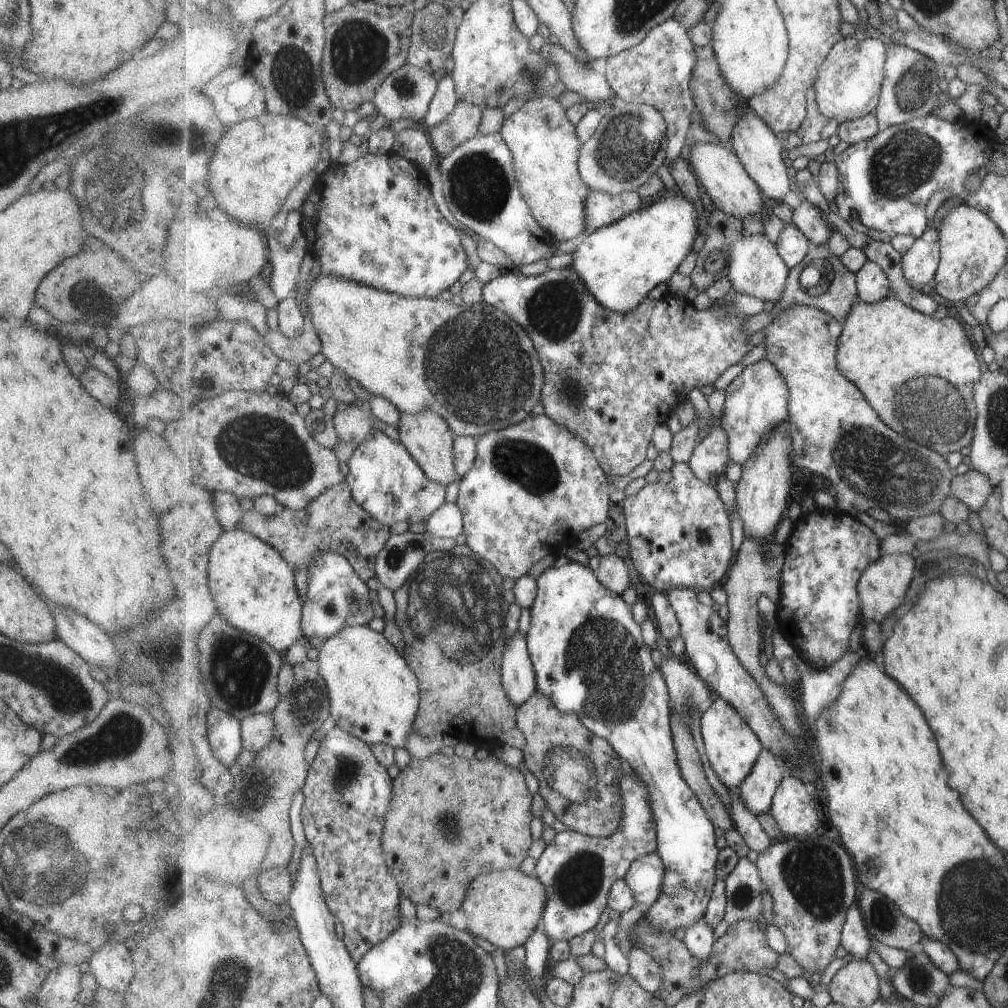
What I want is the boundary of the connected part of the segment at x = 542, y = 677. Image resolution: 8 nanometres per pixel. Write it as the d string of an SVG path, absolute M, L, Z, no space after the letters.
M564 558L552 568L549 568L542 572L538 578L538 595L535 599L534 605L530 608L531 621L528 632L525 634L530 650L532 661L536 670L536 690L545 693L556 705L562 713L568 713L575 711L581 722L594 732L597 736L608 740L615 750L624 758L625 761L630 762L634 768L634 772L638 776L638 779L646 785L648 790L648 801L653 811L654 817L657 822L658 832L658 850L664 860L666 873L662 884L661 896L657 899L655 904L652 904L645 916L646 920L655 929L662 931L663 933L674 933L680 926L687 932L687 929L695 924L697 921L705 918L708 904L710 903L714 886L717 880L717 860L719 860L719 852L721 850L717 848L717 838L715 838L715 825L709 818L707 811L703 808L699 797L696 792L688 785L688 782L683 776L677 751L676 744L671 724L671 708L670 708L670 694L668 684L665 682L664 674L658 667L658 664L654 660L652 650L646 645L646 640L643 640L643 634L641 634L641 626L633 620L633 614L631 614L631 608L627 605L627 602L621 598L620 594L608 589L597 576L595 570L591 570L588 565L580 564L576 560Z

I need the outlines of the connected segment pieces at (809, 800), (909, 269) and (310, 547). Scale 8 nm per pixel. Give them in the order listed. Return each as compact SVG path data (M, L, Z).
M786 773L770 808L785 836L815 835L815 830L821 826L820 810L809 786L795 775Z
M930 227L923 236L916 237L911 250L903 255L903 270L906 279L915 284L933 284L940 267L942 248L940 233Z
M347 480L329 487L302 509L284 507L276 515L264 515L253 508L245 513L238 528L273 545L295 570L303 568L308 571L312 561L325 551L339 553L351 561L365 582L377 576L377 557L392 538L389 525L377 520L355 500Z

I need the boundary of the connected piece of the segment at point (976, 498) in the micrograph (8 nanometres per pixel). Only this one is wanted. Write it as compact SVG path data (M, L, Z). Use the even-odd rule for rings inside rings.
M973 468L962 475L955 474L952 482L953 496L978 513L994 490L988 476Z

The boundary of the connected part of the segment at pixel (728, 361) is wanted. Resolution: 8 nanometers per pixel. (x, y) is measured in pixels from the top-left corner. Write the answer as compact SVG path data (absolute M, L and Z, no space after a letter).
M573 266L564 267L562 269L549 269L540 275L529 276L521 275L516 270L506 270L491 282L485 285L483 289L484 300L491 306L502 310L508 314L513 320L516 320L532 337L535 348L539 353L544 368L544 385L542 390L542 404L544 406L545 415L550 416L557 424L568 428L578 439L586 442L599 459L601 466L605 472L615 477L627 476L633 472L634 468L640 466L647 460L647 450L652 444L654 432L657 426L663 425L669 420L669 414L675 410L676 406L682 401L687 400L689 392L693 388L703 388L706 384L715 384L721 374L731 368L733 364L741 362L745 354L749 354L753 350L753 346L749 344L751 334L745 332L743 322L747 320L745 313L730 313L723 305L715 303L710 307L697 310L690 300L682 300L673 293L668 292L660 299L646 298L639 306L636 306L628 313L612 311L601 304L597 297L586 288L586 284L577 274L576 268Z

